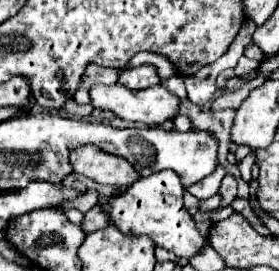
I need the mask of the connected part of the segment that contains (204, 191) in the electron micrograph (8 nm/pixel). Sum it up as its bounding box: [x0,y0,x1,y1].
[189,166,225,198]

